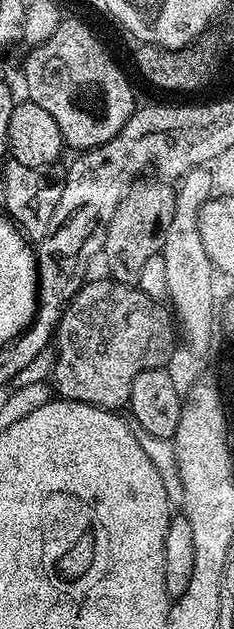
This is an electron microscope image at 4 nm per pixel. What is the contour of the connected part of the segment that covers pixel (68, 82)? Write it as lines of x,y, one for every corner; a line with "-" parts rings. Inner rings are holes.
65,17
62,18
59,29
55,29
47,41
32,48
25,59
23,77
28,93
26,96
30,102
51,114
55,125
59,125
59,133
66,148
77,147
76,150
82,152
103,145
120,133
126,121
133,116
133,87
129,84
128,77
121,72
120,65
107,52
106,45
95,43
85,27
79,26
79,21
71,23

